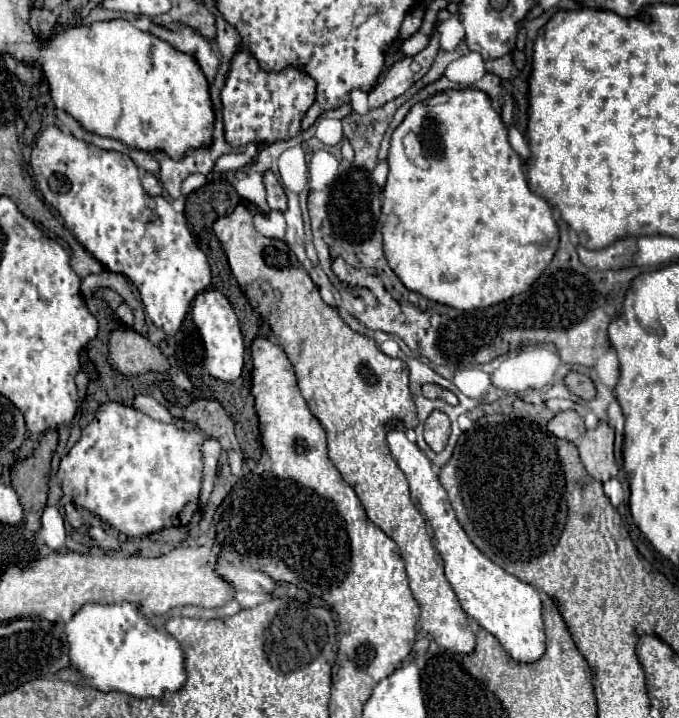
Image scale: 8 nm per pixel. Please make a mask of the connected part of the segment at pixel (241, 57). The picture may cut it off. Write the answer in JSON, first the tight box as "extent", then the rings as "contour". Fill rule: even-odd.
{"extent":[220,45,316,149],"contour":[[[240,45],[230,61],[230,73],[220,95],[224,139],[228,145],[234,149],[248,143],[272,145],[276,141],[292,139],[300,133],[300,123],[316,101],[316,81],[296,65],[288,65],[278,73],[264,71],[256,57],[244,45]]]}

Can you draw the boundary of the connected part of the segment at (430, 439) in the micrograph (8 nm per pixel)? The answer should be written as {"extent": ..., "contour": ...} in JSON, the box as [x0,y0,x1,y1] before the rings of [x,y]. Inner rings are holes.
{"extent":[424,411,450,453],"contour":[[[434,411],[424,425],[424,439],[428,443],[428,447],[436,453],[440,453],[450,437],[450,421],[448,417],[444,417],[444,413]]]}

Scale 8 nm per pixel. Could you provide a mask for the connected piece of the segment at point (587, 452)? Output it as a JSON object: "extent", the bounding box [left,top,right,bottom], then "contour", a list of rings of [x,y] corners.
{"extent":[576,421,618,483],"contour":[[[600,421],[596,429],[586,431],[576,441],[576,447],[586,471],[594,479],[600,479],[604,483],[616,477],[618,465],[614,457],[614,429],[606,421]]]}

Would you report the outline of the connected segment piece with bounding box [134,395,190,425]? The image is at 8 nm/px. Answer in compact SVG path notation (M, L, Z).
M136 395L136 399L134 399L134 407L140 409L142 413L150 415L152 419L158 419L158 421L164 421L164 423L168 423L168 421L176 421L176 425L190 425L190 423L186 423L184 419L176 419L176 417L172 417L172 415L168 413L166 407L162 407L154 397L148 397L148 395Z

